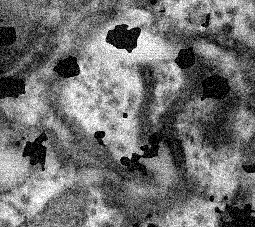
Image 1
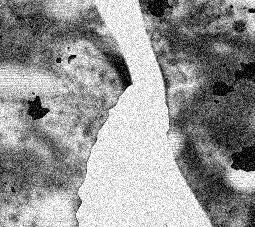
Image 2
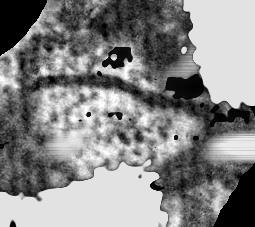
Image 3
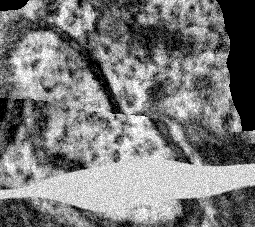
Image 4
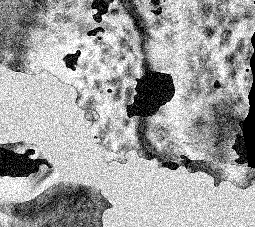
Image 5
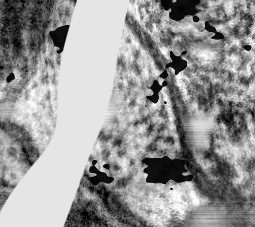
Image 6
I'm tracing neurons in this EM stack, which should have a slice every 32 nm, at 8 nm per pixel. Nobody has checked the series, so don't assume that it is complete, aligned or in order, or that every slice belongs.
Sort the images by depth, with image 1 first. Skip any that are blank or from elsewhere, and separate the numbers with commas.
1, 2, 3, 4, 5, 6

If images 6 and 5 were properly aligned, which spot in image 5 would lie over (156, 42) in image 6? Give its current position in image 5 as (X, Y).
(143, 6)

